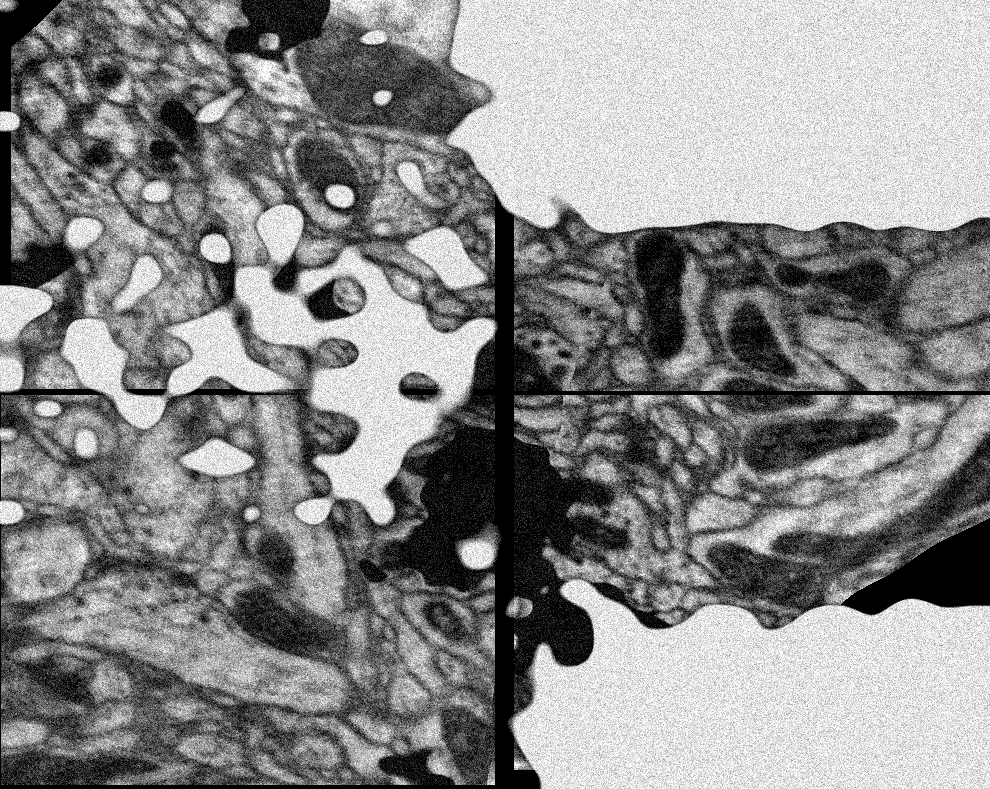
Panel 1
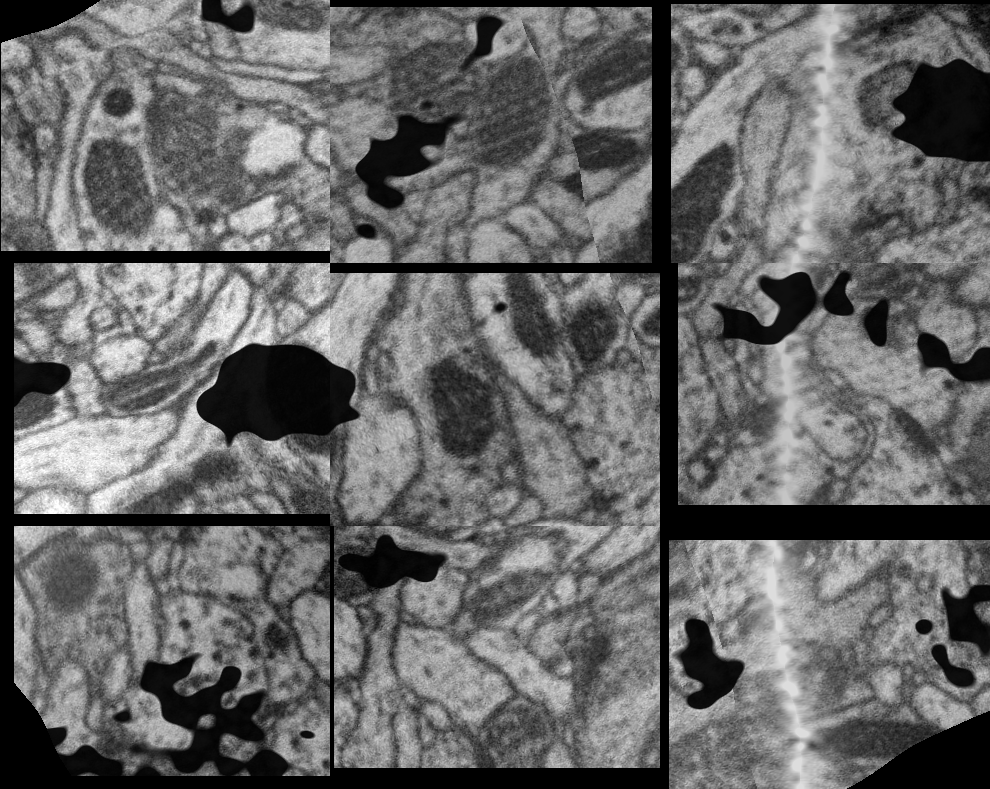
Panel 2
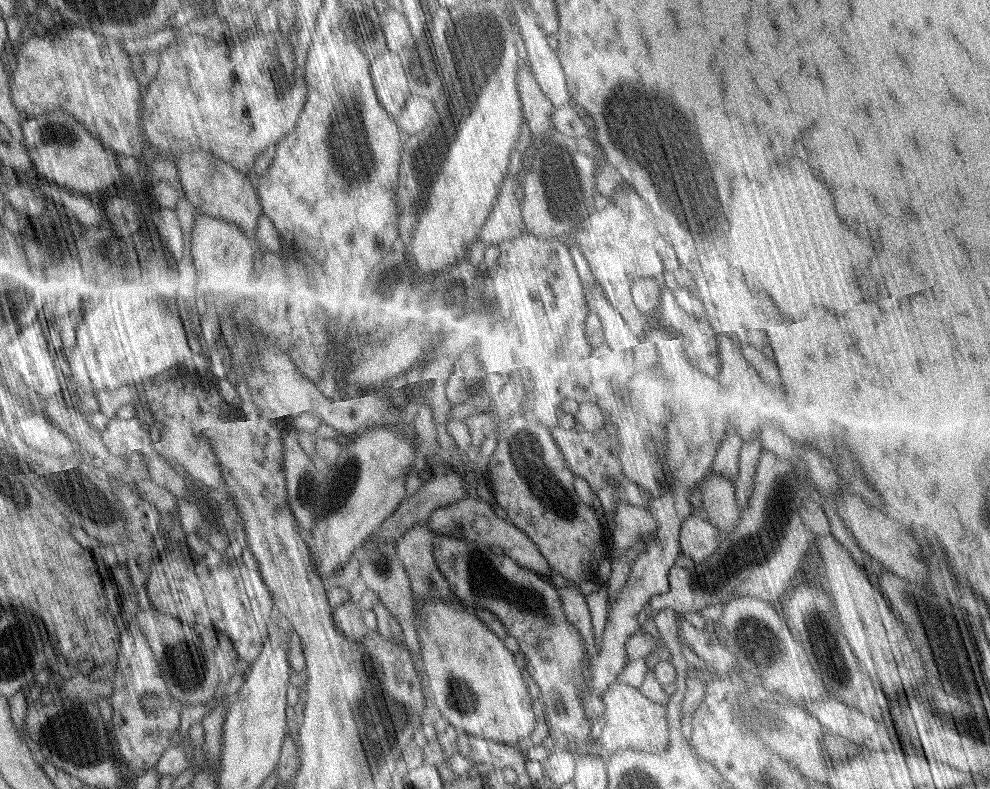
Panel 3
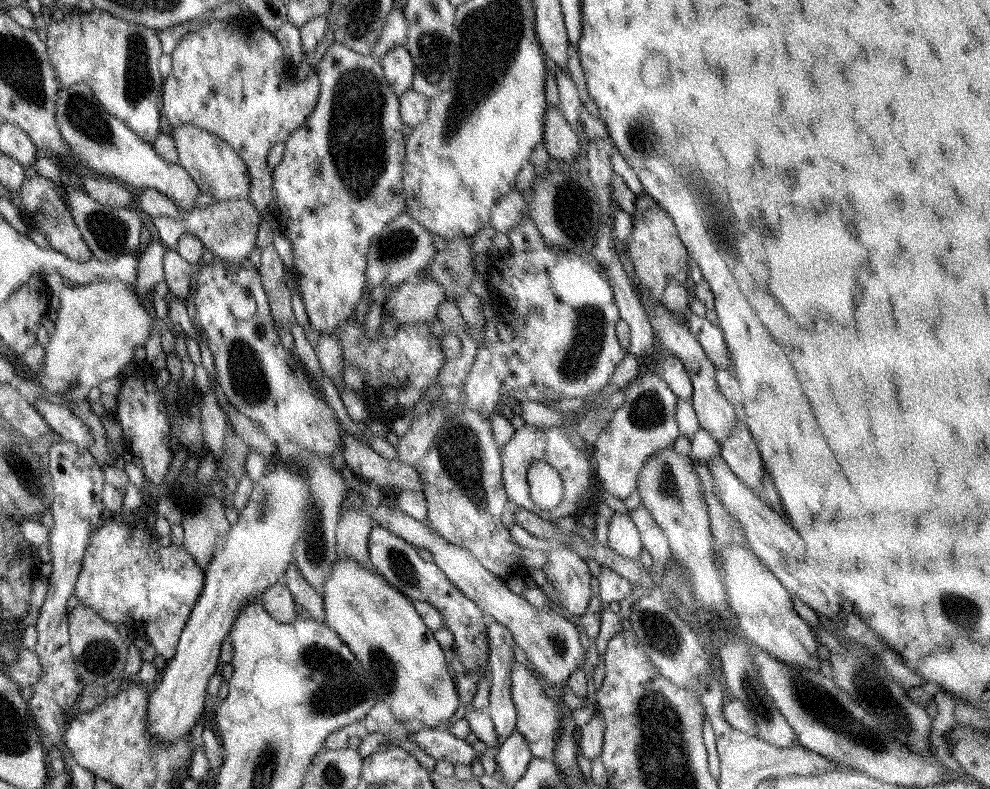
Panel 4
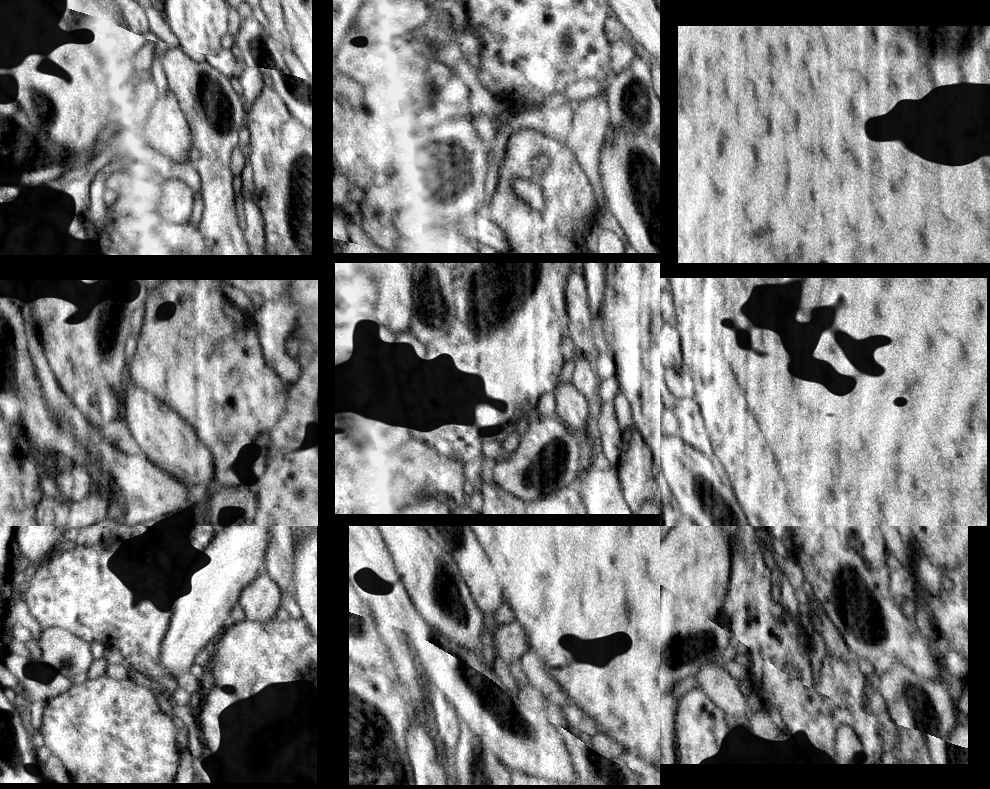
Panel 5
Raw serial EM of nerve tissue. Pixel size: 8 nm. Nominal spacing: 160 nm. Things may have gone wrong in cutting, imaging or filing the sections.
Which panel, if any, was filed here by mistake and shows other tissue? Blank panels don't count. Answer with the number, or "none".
2

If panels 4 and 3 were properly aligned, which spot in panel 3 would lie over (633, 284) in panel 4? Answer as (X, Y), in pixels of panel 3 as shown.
(602, 269)

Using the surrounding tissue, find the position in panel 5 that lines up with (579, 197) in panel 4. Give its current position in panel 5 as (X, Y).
(570, 433)

